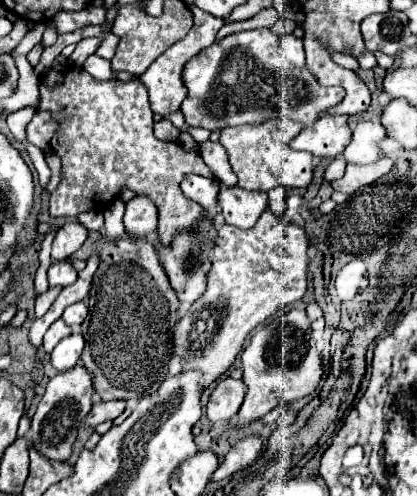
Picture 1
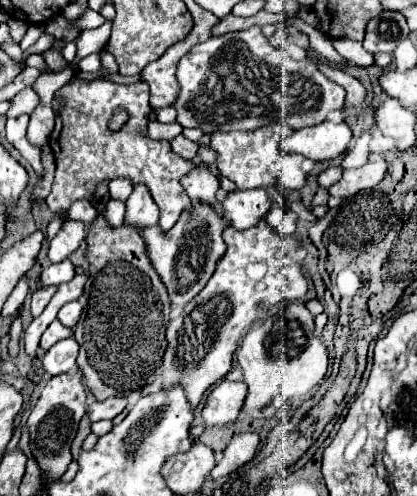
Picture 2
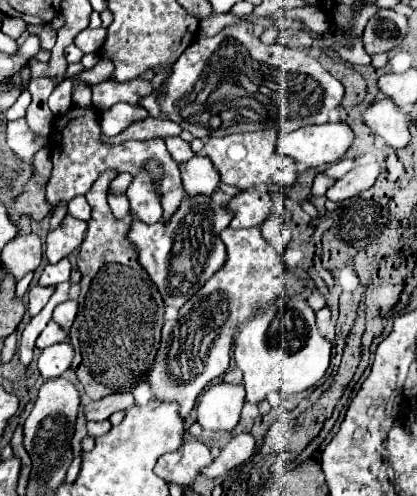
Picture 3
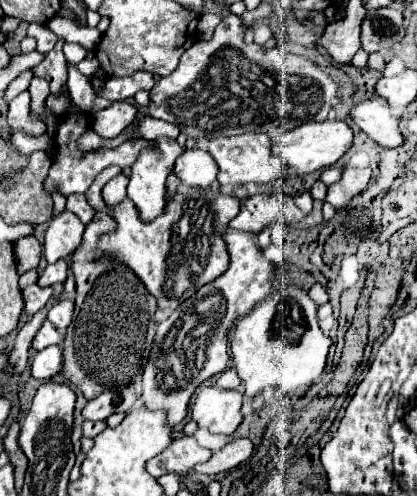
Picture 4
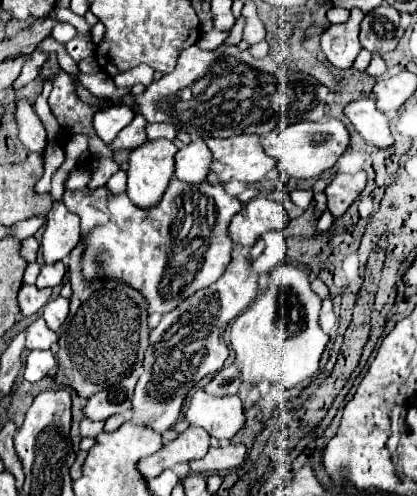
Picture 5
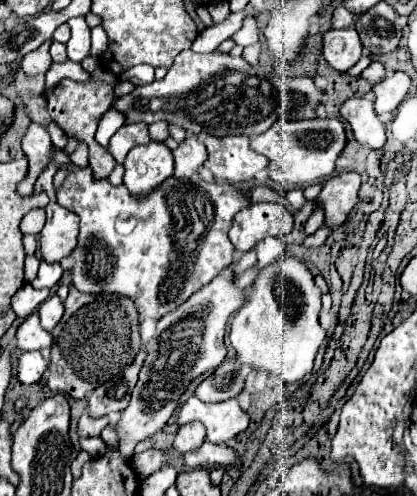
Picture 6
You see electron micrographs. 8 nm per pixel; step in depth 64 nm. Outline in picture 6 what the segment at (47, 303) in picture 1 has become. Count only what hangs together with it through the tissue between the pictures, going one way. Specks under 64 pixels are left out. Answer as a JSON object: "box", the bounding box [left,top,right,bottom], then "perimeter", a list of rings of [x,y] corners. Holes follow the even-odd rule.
{"box":[12,284,50,318],"perimeter":[[[24,284],[14,296],[12,296],[12,310],[16,312],[18,318],[26,318],[30,316],[46,298],[50,296],[48,288],[36,290],[30,284]]]}

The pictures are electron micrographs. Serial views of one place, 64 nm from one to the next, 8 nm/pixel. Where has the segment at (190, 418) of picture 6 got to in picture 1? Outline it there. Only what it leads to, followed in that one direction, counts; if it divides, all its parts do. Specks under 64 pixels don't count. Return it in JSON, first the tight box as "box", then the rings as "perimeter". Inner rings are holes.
{"box":[206,376,246,422],"perimeter":[[[230,376],[222,378],[206,404],[206,416],[210,422],[224,422],[236,416],[246,396],[246,384],[242,380],[234,380]]]}

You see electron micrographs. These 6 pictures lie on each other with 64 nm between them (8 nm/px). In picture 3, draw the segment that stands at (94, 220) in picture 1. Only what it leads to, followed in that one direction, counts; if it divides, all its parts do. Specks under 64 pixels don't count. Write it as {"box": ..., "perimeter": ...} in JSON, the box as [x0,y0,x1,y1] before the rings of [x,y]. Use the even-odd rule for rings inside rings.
{"box":[68,196,90,222],"perimeter":[[[84,196],[72,198],[72,200],[68,202],[68,214],[72,214],[72,216],[78,218],[78,220],[88,222],[88,220],[90,220],[90,206],[88,206],[86,198],[84,198]]]}

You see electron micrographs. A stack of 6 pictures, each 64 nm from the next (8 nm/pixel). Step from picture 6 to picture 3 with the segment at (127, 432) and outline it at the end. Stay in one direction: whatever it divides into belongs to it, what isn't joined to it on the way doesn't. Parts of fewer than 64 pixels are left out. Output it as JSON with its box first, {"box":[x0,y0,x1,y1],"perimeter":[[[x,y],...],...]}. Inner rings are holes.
{"box":[146,228,302,418],"perimeter":[[[226,228],[220,232],[220,240],[228,250],[224,268],[218,270],[196,292],[196,296],[178,310],[178,318],[174,322],[166,322],[162,326],[160,352],[156,354],[154,366],[148,370],[146,382],[152,388],[152,396],[160,402],[180,404],[182,418],[192,412],[204,386],[228,370],[232,340],[238,326],[252,318],[254,312],[272,304],[278,296],[286,292],[302,292],[302,282],[284,268],[280,254],[262,238],[260,228]]]}

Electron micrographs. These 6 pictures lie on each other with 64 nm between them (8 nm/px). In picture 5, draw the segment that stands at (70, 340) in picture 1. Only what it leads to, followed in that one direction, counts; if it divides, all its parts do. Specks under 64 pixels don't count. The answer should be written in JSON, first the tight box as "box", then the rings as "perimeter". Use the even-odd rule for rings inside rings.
{"box":[24,350,56,382],"perimeter":[[[30,350],[24,362],[24,380],[38,382],[56,368],[56,354],[52,350]]]}

